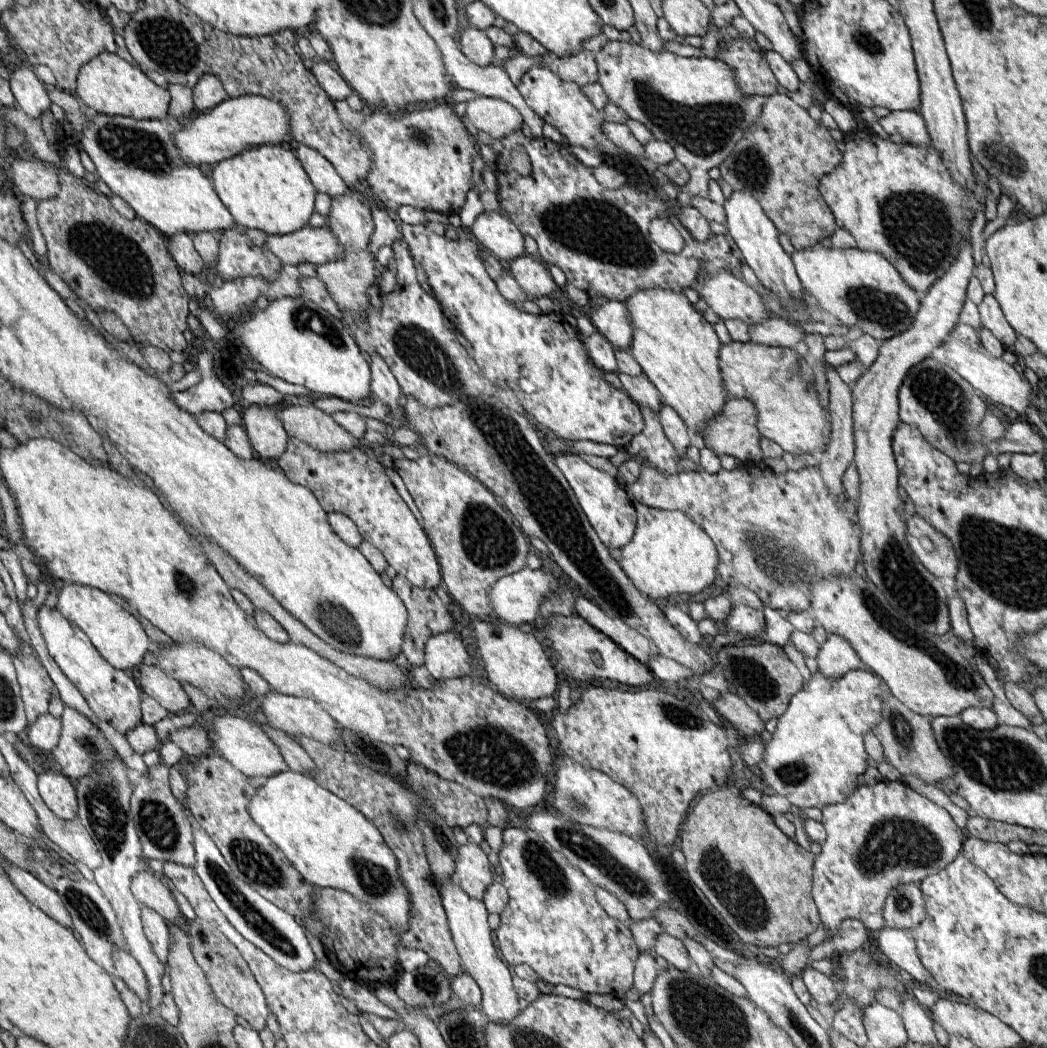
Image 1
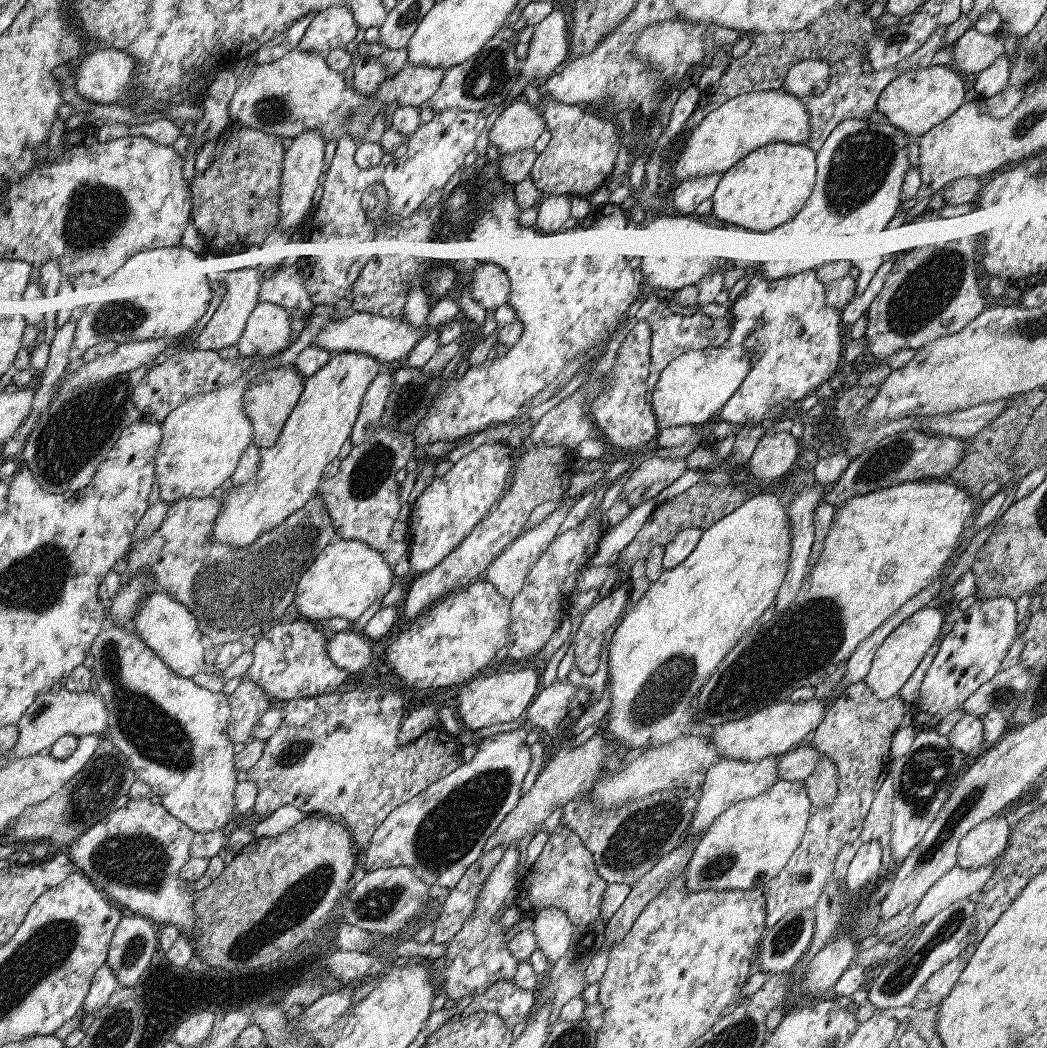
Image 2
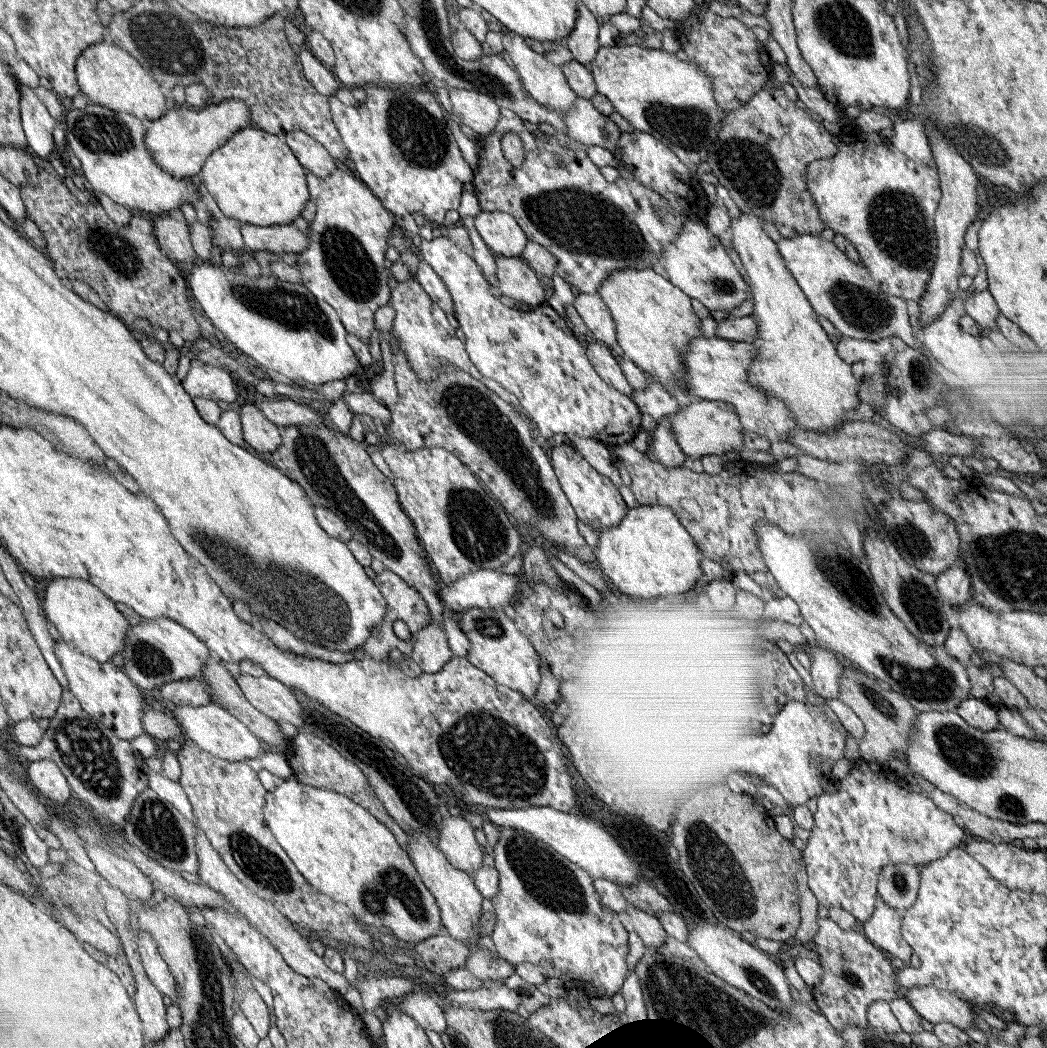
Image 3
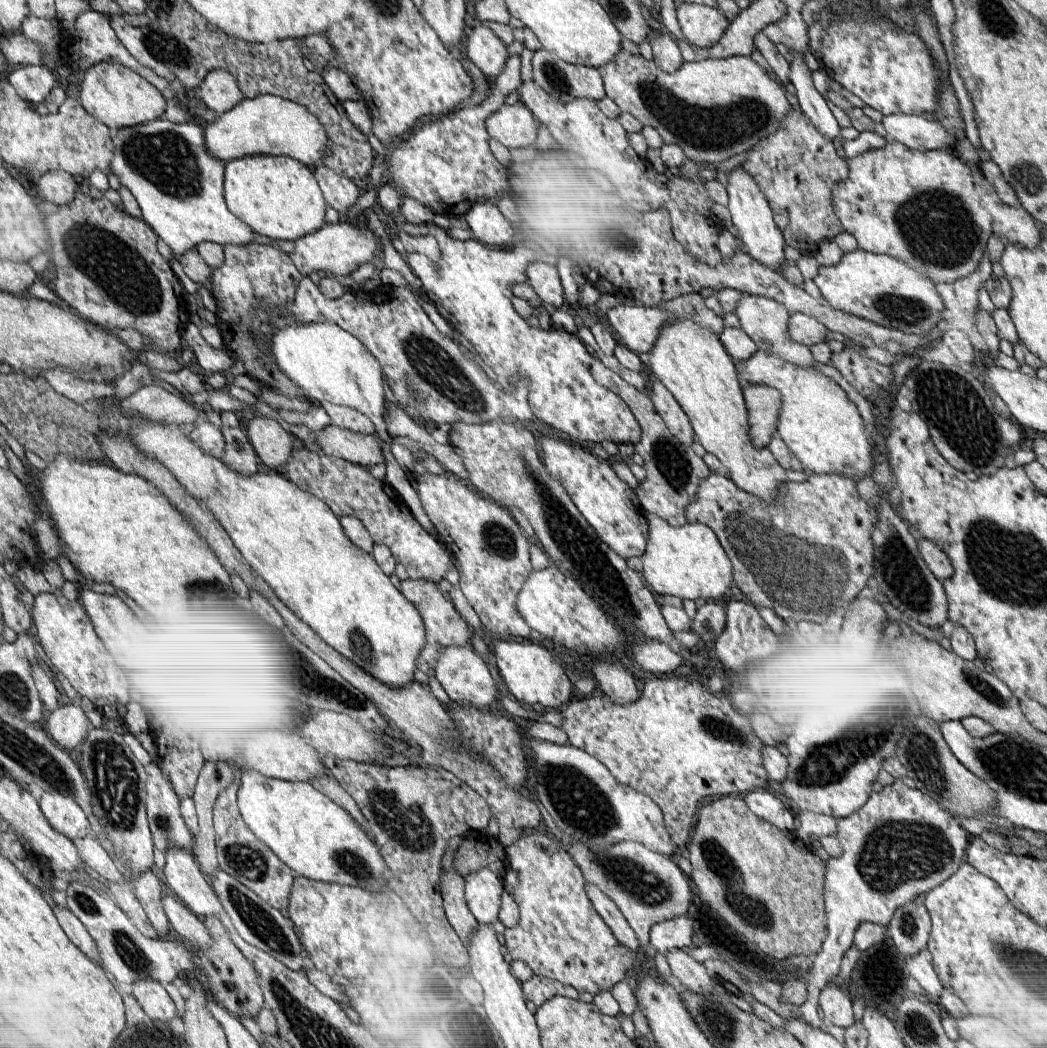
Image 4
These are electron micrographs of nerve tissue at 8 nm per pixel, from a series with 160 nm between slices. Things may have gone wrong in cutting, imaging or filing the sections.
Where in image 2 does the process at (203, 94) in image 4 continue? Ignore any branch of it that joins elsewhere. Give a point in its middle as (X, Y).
(808, 79)

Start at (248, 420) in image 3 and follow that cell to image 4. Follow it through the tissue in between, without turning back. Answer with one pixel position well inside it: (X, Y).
(273, 445)

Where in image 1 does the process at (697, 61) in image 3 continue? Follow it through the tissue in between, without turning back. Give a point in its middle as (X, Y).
(742, 55)

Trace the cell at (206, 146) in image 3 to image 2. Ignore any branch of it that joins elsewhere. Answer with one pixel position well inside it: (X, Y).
(752, 119)

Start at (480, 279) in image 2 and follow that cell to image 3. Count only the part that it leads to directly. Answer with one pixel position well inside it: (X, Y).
(517, 280)

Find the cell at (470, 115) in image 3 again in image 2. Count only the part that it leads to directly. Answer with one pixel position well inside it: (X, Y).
(516, 129)

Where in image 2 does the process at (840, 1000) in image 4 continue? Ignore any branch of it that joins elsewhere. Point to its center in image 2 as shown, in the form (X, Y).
(192, 1033)

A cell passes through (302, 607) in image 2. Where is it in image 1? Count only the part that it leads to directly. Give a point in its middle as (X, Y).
(670, 555)

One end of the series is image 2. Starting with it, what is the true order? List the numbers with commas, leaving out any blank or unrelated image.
2, 4, 1, 3

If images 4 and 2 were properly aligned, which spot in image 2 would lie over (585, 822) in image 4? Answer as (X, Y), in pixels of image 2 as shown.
(462, 835)

